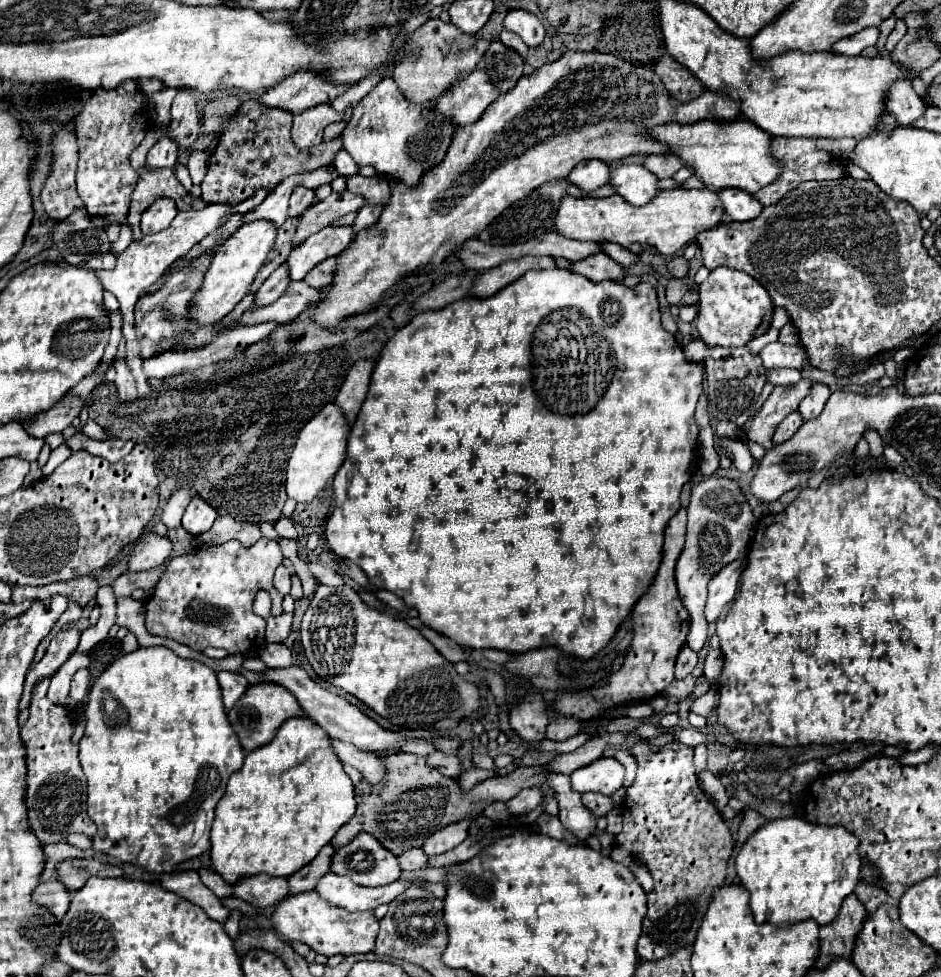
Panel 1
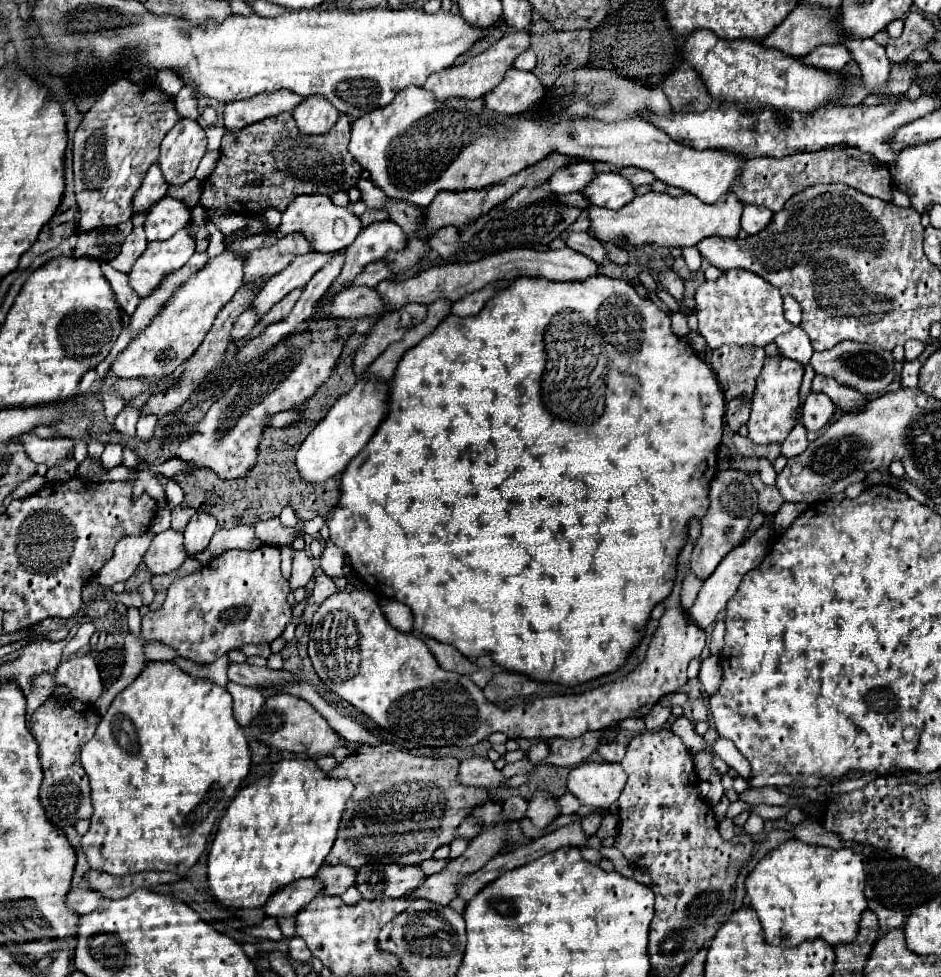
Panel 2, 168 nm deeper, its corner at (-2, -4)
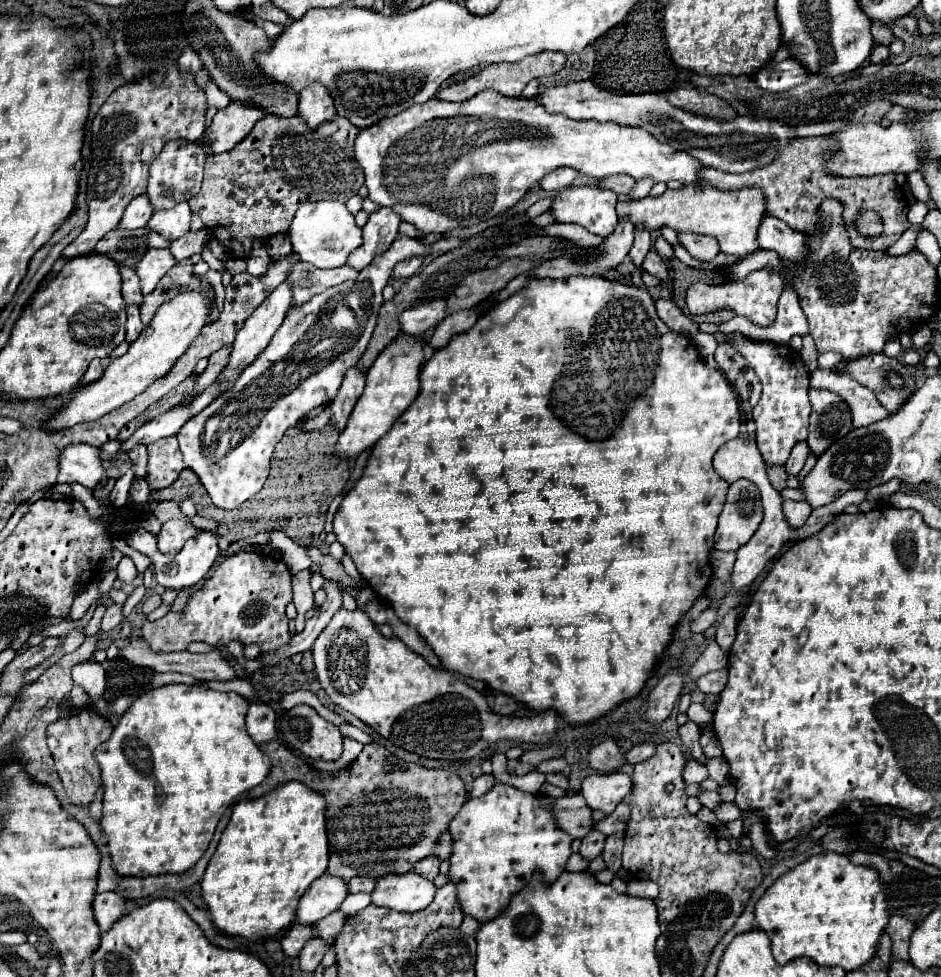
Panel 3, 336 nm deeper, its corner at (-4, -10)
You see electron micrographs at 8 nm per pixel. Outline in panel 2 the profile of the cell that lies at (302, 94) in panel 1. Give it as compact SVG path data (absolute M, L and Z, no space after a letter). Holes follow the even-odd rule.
M278 90L276 94L258 94L256 98L228 102L224 106L224 128L230 132L238 132L244 126L260 122L268 116L278 116L282 112L292 112L300 104L300 96L290 90Z

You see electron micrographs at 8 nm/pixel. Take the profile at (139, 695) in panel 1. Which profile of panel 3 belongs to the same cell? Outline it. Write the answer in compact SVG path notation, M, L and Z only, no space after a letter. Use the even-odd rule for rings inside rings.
M168 684L168 686L160 686L154 690L144 692L142 696L138 696L134 700L134 704L120 716L118 724L114 726L112 736L100 744L94 750L94 758L100 766L100 774L102 774L102 786L104 786L104 798L102 798L102 820L100 820L100 828L104 832L104 836L108 838L108 850L110 850L110 858L114 864L114 870L120 876L160 876L160 874L184 874L186 870L190 870L206 852L212 834L218 826L218 820L222 818L222 814L226 812L228 806L232 806L244 792L248 792L250 788L258 786L270 770L270 760L262 754L262 750L258 748L258 744L254 740L250 740L246 726L244 726L244 716L246 716L246 700L236 694L236 692L216 692L212 688L206 686L186 686L186 684Z

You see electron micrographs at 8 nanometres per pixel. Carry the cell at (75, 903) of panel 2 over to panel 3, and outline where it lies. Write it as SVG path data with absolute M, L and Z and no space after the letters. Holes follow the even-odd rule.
M118 892L96 894L92 902L92 912L100 930L106 932L106 928L110 928L110 924L114 924L118 916L126 914L126 900Z

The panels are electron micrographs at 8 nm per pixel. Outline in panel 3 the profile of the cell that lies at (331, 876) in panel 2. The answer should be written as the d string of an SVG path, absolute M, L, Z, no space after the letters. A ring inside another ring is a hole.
M356 876L356 878L352 878L352 880L348 882L348 890L350 890L352 894L356 894L356 892L372 892L372 890L374 890L374 882L376 882L376 880L372 880L372 878Z

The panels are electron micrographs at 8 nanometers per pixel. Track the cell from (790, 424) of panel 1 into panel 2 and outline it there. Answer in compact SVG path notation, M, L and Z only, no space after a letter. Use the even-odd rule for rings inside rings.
M798 422L796 428L788 434L788 438L782 444L782 456L786 458L794 458L800 456L800 452L804 452L808 448L808 440L806 440L806 428Z

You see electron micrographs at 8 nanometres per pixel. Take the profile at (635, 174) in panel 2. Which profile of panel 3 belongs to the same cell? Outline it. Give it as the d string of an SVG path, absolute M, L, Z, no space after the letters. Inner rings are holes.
M616 174L610 176L610 178L602 178L600 180L602 188L614 190L616 194L630 194L630 190L634 188L634 184L636 184L636 180L630 178L627 174Z

